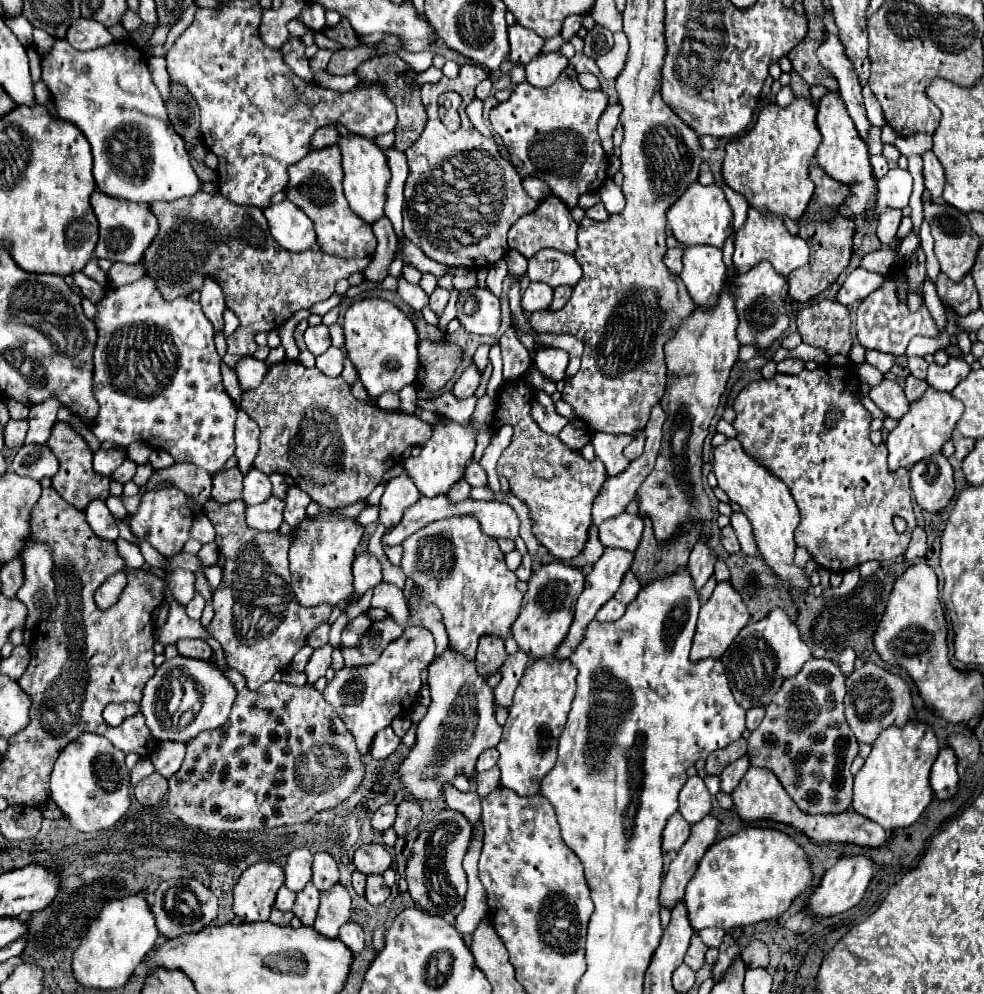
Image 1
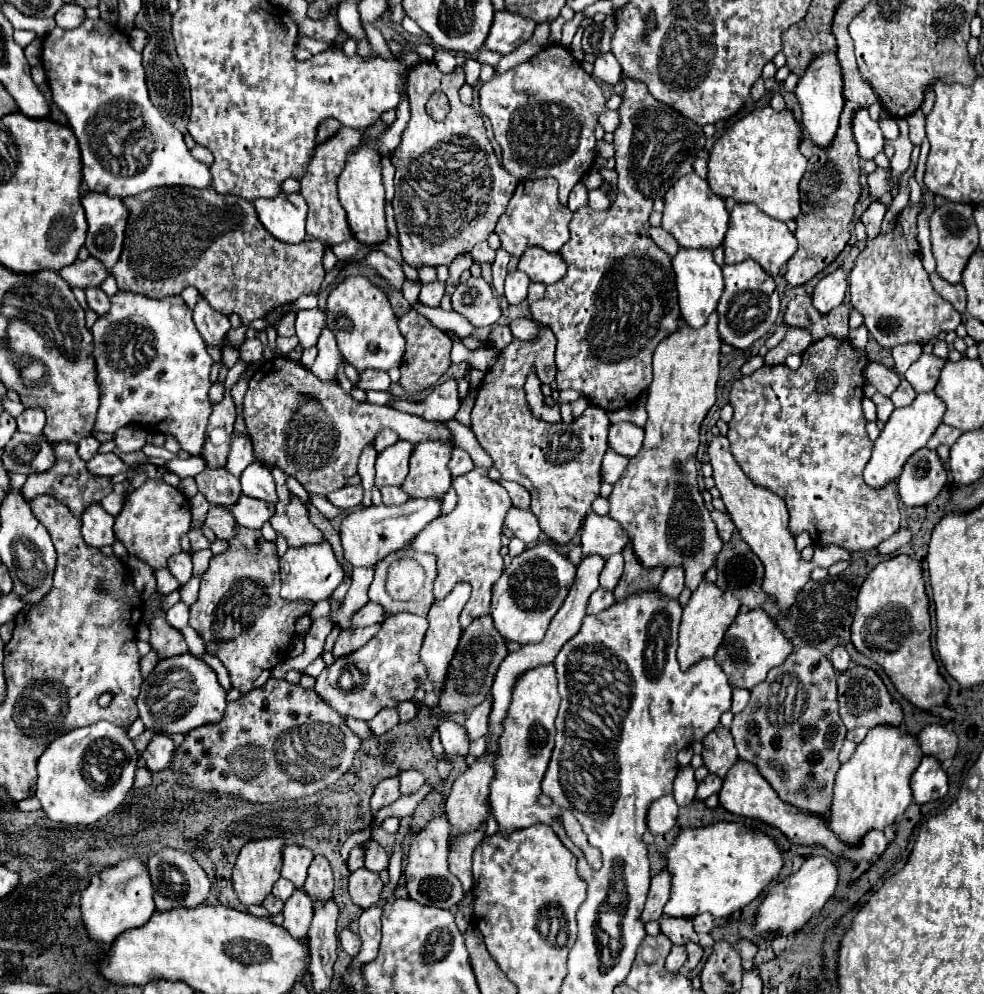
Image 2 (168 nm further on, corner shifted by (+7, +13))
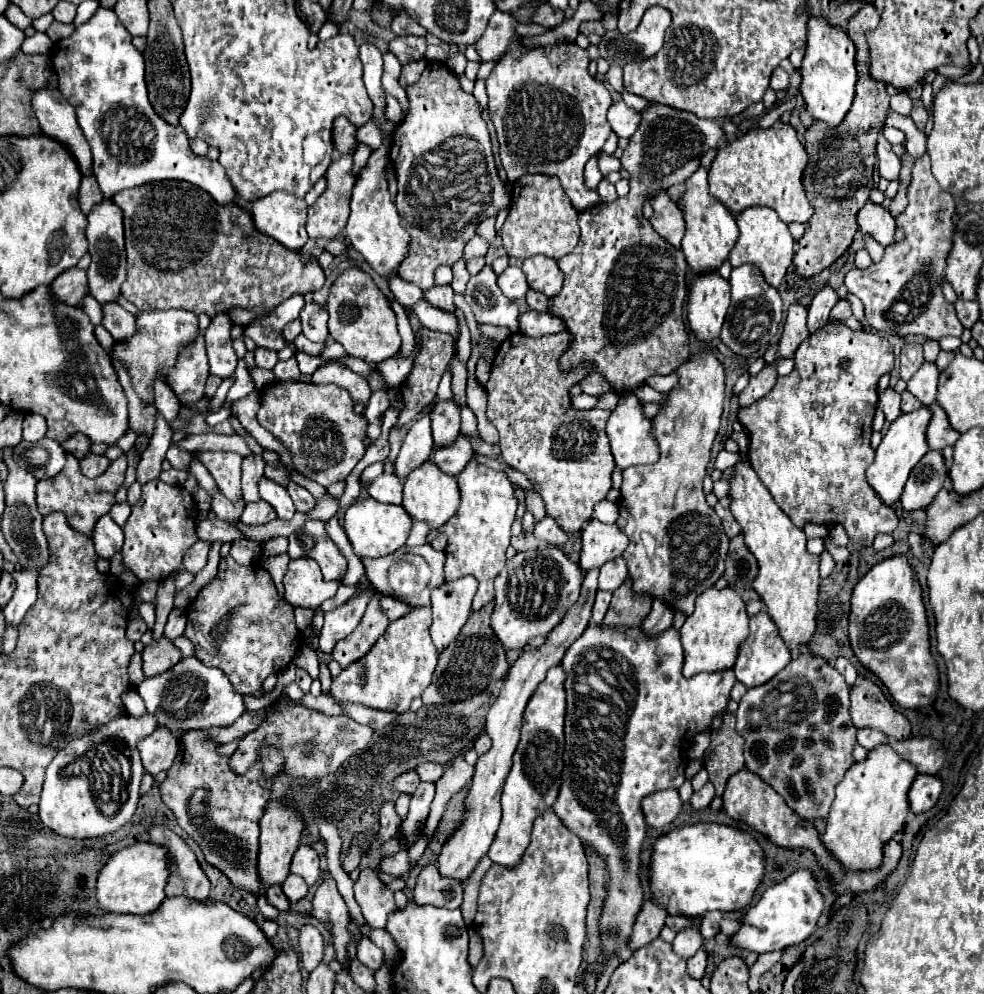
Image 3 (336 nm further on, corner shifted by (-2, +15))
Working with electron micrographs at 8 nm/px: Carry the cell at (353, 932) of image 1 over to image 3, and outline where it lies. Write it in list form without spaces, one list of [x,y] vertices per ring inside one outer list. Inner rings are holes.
[[[363,936],[357,944],[357,960],[369,966],[371,970],[377,970],[383,964],[383,950],[377,948],[367,936]]]

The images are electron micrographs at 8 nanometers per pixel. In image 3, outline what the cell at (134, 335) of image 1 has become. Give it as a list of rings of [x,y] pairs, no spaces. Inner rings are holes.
[[[169,308],[169,310],[141,310],[137,316],[137,326],[135,334],[127,340],[115,342],[111,348],[111,356],[125,364],[131,384],[139,400],[147,406],[155,404],[155,382],[161,378],[167,384],[169,372],[175,368],[179,352],[191,344],[195,344],[197,336],[201,334],[197,316],[189,310],[181,308]]]

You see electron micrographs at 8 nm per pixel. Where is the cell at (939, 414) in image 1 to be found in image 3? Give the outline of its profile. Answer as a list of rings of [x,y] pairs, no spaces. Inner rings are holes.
[[[921,406],[915,412],[901,414],[889,426],[887,434],[883,436],[883,440],[877,448],[877,454],[875,454],[875,462],[867,468],[867,482],[881,496],[881,500],[885,500],[885,504],[895,504],[901,498],[909,472],[929,452],[927,426],[931,422],[931,416],[933,416],[933,412],[929,410],[929,406]]]

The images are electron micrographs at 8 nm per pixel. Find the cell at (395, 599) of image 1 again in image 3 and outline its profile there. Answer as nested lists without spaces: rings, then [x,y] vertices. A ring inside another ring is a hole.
[[[363,576],[357,584],[357,596],[349,598],[339,608],[325,612],[325,624],[319,632],[319,650],[321,652],[331,654],[335,644],[357,628],[357,624],[361,622],[361,618],[367,610],[367,604],[371,602],[373,596],[377,596],[377,590],[369,582],[369,578]]]

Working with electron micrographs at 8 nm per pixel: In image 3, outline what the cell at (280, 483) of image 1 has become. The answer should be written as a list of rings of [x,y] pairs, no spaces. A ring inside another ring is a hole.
[[[289,482],[289,484],[287,484],[287,492],[289,492],[289,496],[293,498],[293,504],[295,504],[297,512],[311,512],[311,510],[313,510],[315,498],[313,498],[305,488],[301,488],[299,484]]]

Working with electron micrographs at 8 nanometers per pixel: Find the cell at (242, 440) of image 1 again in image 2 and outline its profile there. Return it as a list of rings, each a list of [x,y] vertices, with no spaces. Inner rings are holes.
[[[234,436],[232,438],[232,446],[230,446],[230,454],[228,454],[228,464],[226,470],[232,476],[240,476],[248,464],[252,464],[254,458],[254,450],[252,450],[252,442],[246,436]]]

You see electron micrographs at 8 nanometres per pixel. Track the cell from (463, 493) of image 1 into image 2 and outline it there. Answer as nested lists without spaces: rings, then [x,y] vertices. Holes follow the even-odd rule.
[[[418,498],[418,500],[408,500],[402,506],[368,506],[368,508],[358,508],[350,512],[340,526],[340,542],[344,550],[344,558],[352,566],[374,566],[378,560],[388,556],[390,552],[398,552],[406,548],[412,538],[434,518],[440,514],[440,500],[434,498]]]

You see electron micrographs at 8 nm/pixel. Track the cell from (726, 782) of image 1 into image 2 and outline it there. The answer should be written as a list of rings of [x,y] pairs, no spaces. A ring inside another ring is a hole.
[[[708,774],[706,778],[704,778],[704,782],[698,786],[698,790],[696,790],[696,800],[706,800],[708,796],[712,796],[712,794],[716,794],[718,790],[722,788],[722,780],[716,776],[716,774]]]

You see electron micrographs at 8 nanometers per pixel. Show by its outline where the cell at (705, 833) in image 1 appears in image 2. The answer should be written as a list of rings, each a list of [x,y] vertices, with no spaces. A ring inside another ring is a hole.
[[[662,870],[660,874],[656,874],[652,878],[648,900],[646,900],[646,906],[640,914],[640,920],[644,924],[650,920],[660,920],[662,908],[668,902],[668,898],[670,898],[670,874],[668,874],[668,870]]]

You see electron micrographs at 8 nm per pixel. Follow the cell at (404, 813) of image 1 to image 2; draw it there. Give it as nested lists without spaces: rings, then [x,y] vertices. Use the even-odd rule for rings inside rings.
[[[420,770],[400,772],[400,792],[402,792],[402,794],[412,794],[412,792],[416,792],[424,782],[426,782],[426,778],[424,778],[424,774],[422,774]]]

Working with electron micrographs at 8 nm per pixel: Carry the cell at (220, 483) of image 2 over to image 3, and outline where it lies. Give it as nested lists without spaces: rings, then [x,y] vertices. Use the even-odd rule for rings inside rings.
[[[215,488],[213,492],[213,504],[211,504],[211,510],[215,512],[215,516],[219,520],[225,520],[225,522],[235,522],[239,520],[241,512],[243,512],[243,506],[245,506],[245,500],[239,498],[239,500],[229,500],[219,488]]]

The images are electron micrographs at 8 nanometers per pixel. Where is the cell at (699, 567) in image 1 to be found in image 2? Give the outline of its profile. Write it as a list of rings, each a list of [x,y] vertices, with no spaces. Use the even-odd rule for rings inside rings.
[[[670,568],[664,572],[656,592],[660,592],[664,598],[678,598],[682,590],[684,590],[684,572],[680,568]]]

